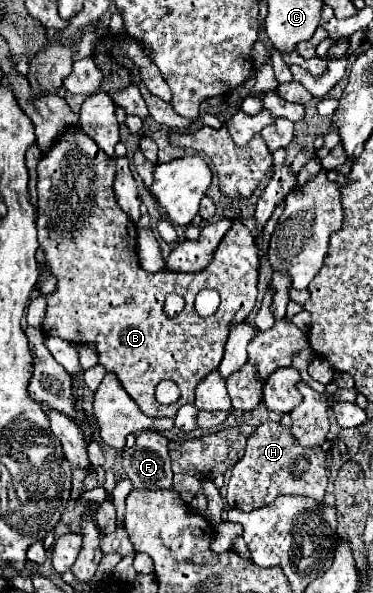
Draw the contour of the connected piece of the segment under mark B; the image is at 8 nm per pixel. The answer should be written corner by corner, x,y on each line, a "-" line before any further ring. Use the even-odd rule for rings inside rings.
73,126
69,130
65,130
57,142
51,146
51,150
47,150
39,164
37,164
37,232
39,232
39,246
41,250
45,252
45,266
43,266
43,274
49,276
53,274
55,280
57,280
57,290
53,294
47,294
45,300
47,300
47,314
43,318
43,324
41,324
41,330
43,330
43,336
51,338
51,336
57,336
57,338
63,338
67,342
73,342
73,344
93,344
97,348
97,354
99,354
99,364
103,364
107,368
107,372
113,372
117,376
117,380
121,382
121,386
125,388
125,392
137,402
137,406
151,418
163,418
163,416
169,416
173,418
175,412
185,406
185,404
193,404
193,390
195,386
205,378
205,374
209,374
211,370
215,370
223,358
223,348
225,348
225,342
227,342
227,336
229,332
239,326
241,322
245,322
245,318
249,318
251,310
255,308
255,300
257,300
257,276
259,276
259,256
257,256
257,246
255,246
255,238
251,234
251,230
241,224
239,220
233,222
233,226
229,228
229,232
223,236
223,240
219,242
217,250
215,250
215,256
213,256
213,262
201,270
201,272
193,272
193,274
183,274
183,272
171,272
171,270
161,270
157,274
149,274
145,270
139,268
139,262
137,262
136,254
136,240
137,240
137,226
123,210
121,206
117,206
117,200
115,200
115,194
113,194
113,180
115,180
115,160
109,158
81,128
-
205,288
213,288
219,292
221,296
221,304
219,304
219,310
213,314
213,316
199,316
197,310
195,310
195,296
205,290
-
167,294
179,294
185,298
185,308
183,312
177,316
177,318
167,318
163,314
163,302
165,302
165,296
-
161,380
173,380
179,390
181,390
181,398
175,402
175,404
169,404
169,406
163,406
155,400
155,386
161,382

